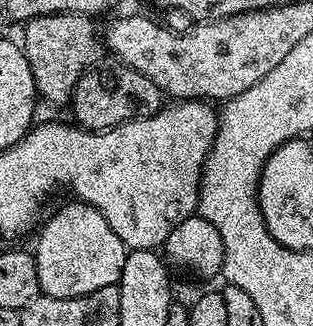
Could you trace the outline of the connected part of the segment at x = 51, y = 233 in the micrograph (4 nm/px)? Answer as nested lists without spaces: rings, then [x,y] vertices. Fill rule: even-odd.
[[[75,200],[73,204],[56,210],[47,219],[46,226],[38,237],[38,246],[33,246],[32,249],[38,272],[38,288],[48,297],[83,297],[92,291],[100,291],[100,287],[117,285],[124,271],[124,259],[128,250],[120,235],[108,227],[108,219],[104,219],[96,207],[85,205],[82,201]]]

